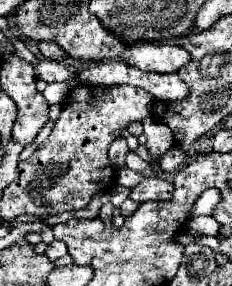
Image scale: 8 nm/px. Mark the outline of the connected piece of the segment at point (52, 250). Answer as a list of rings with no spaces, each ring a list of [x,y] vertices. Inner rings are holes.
[[[52,241],[48,247],[46,247],[46,257],[48,259],[60,259],[60,257],[64,257],[68,251],[66,251],[66,245],[64,245],[64,241]]]

